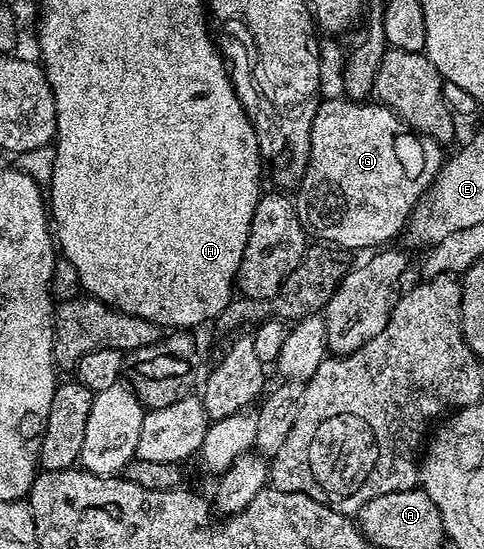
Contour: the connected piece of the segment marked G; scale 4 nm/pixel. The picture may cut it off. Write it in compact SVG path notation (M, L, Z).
M339 97L340 99L325 98L318 110L314 113L314 125L310 129L310 153L308 154L308 164L306 165L306 173L300 178L298 186L294 191L294 202L296 204L296 212L298 213L298 221L304 226L305 232L309 236L312 235L313 240L319 241L324 245L335 245L340 249L347 249L349 252L356 251L359 247L372 247L371 249L383 248L390 239L396 234L405 230L408 218L411 217L416 202L421 199L424 192L428 190L428 184L436 180L441 167L446 162L446 155L443 155L441 144L435 139L421 138L412 128L407 127L396 112L390 107L385 107L379 101L357 101L347 97Z

